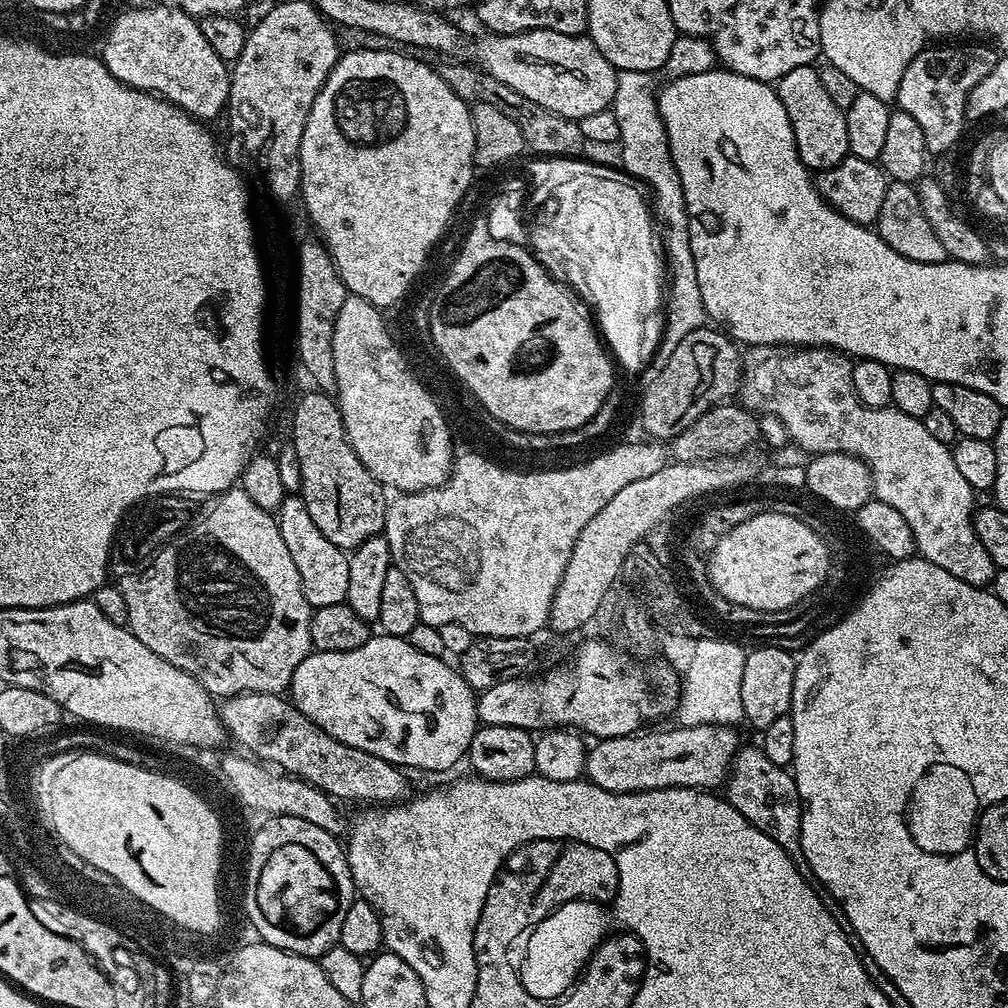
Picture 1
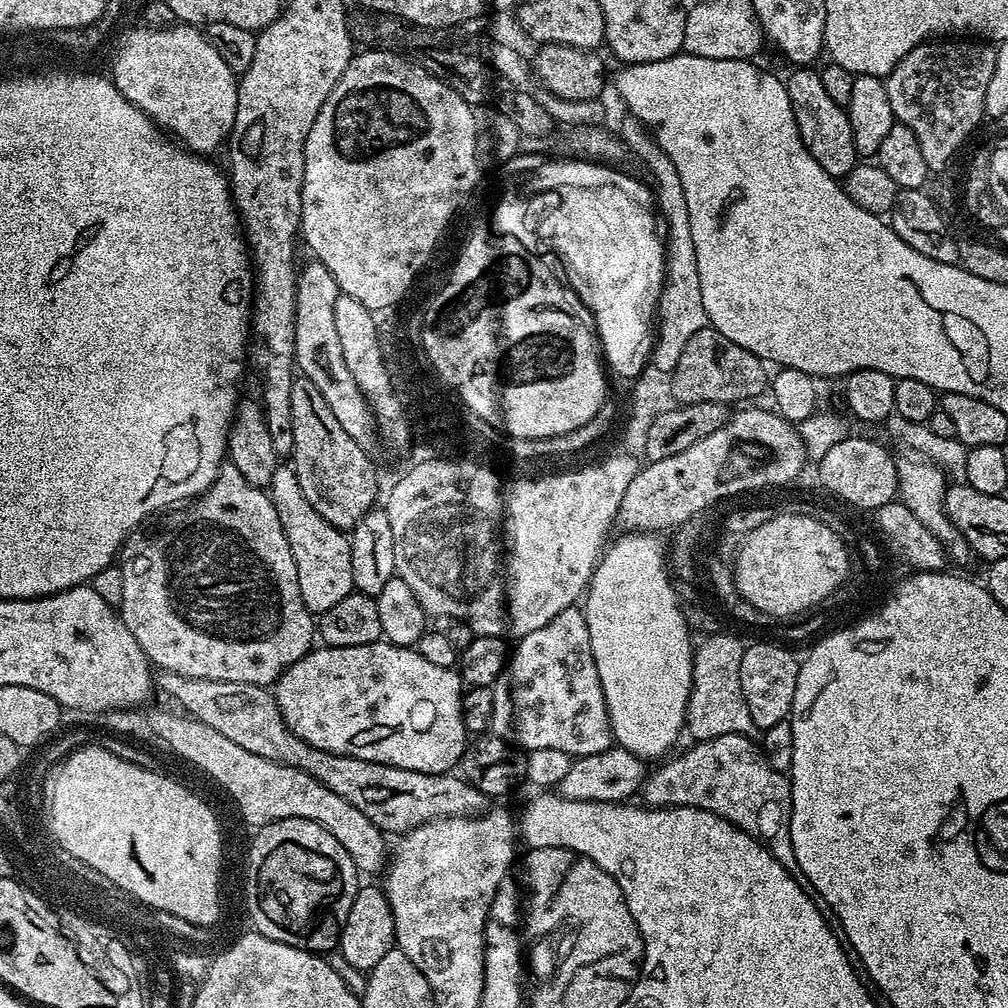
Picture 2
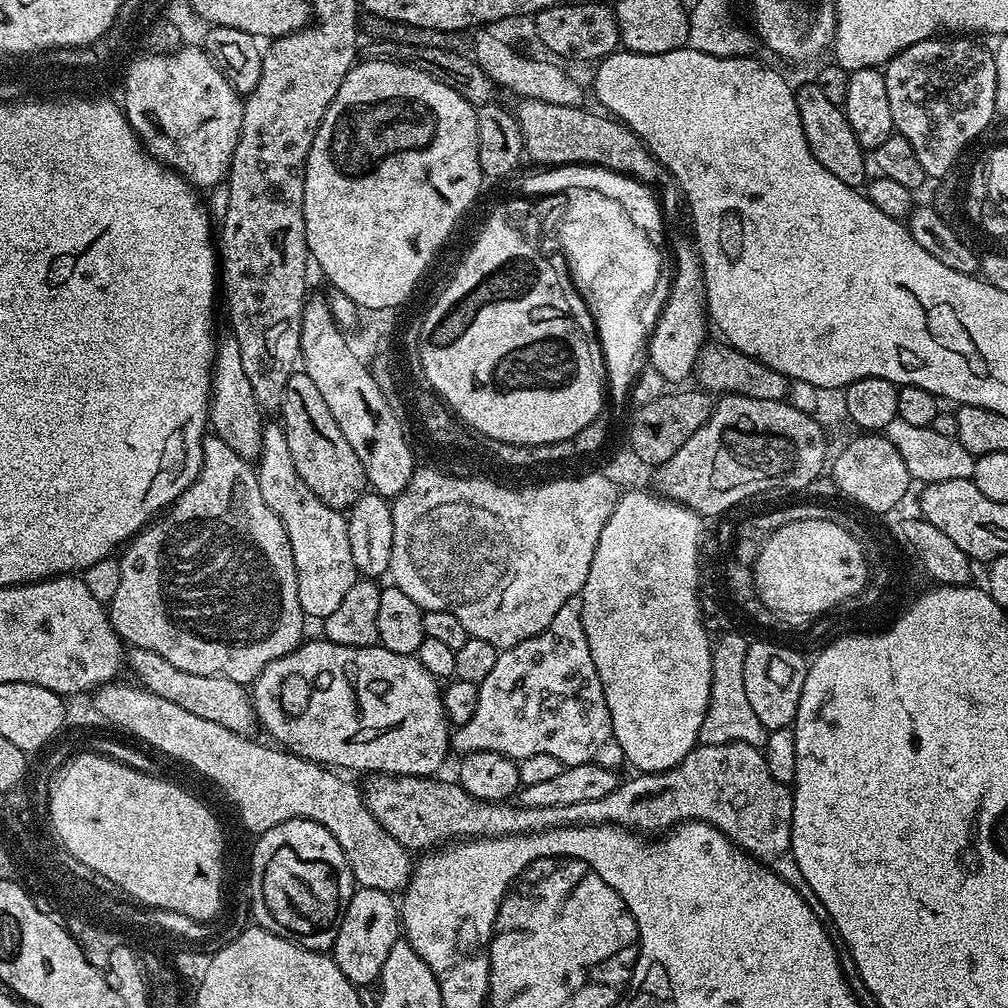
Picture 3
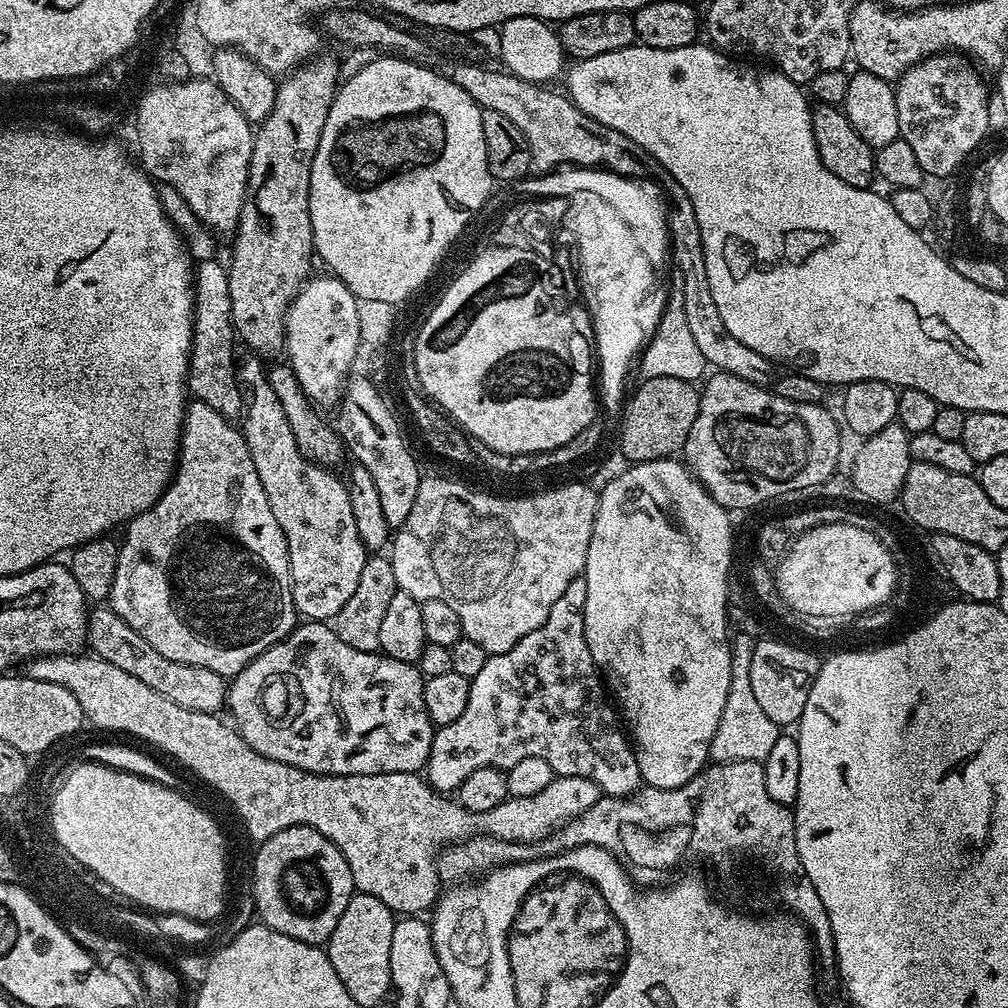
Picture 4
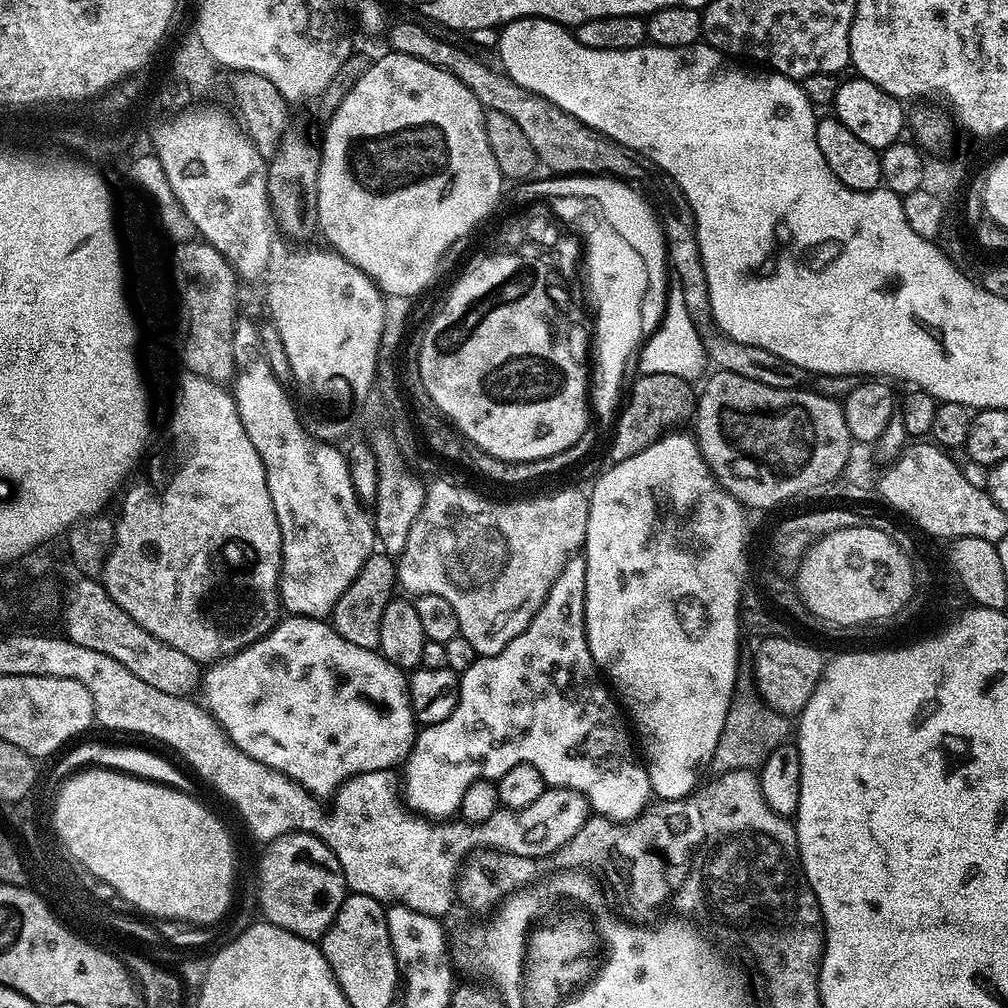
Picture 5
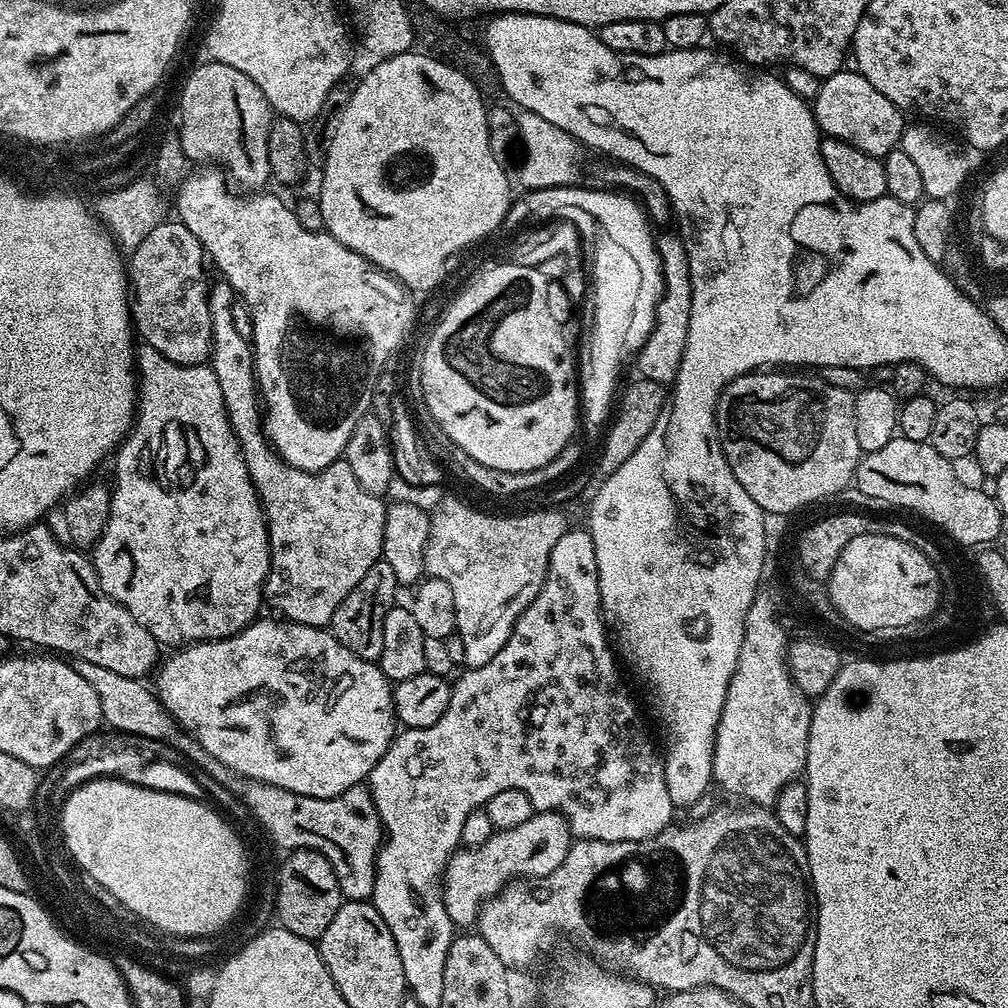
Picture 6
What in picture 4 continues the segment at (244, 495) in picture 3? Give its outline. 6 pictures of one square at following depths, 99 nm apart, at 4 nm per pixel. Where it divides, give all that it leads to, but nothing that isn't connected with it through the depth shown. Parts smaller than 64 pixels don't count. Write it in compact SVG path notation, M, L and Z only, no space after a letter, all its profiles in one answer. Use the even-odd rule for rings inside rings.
M193 399L187 405L178 453L178 467L172 473L172 480L156 503L134 519L127 521L123 529L124 544L122 540L119 545L118 570L114 574L114 586L110 597L110 607L114 610L114 614L118 614L118 618L122 618L126 626L130 626L130 630L142 634L142 638L146 638L146 642L150 642L150 646L154 646L158 654L170 658L170 662L214 670L214 674L225 678L238 675L251 660L258 658L258 654L262 654L279 640L285 640L298 623L298 613L292 597L293 582L288 561L288 540L284 536L282 526L278 526L278 518L270 506L262 482L258 482L258 470L254 470L254 458L250 458L244 433L237 425L235 428L232 424L235 423L229 417L218 414L218 410L214 410L214 406L210 406L204 400Z

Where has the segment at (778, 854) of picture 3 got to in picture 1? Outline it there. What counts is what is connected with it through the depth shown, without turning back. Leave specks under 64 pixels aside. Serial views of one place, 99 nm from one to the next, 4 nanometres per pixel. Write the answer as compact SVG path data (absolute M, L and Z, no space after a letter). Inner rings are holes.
M741 747L736 754L736 759L732 762L731 771L729 771L726 781L726 799L728 803L733 804L740 811L750 824L758 826L782 850L786 850L789 861L806 860L806 854L802 850L800 841L800 814L802 805L796 777L792 775L788 768L779 768L766 758L763 747L748 748Z

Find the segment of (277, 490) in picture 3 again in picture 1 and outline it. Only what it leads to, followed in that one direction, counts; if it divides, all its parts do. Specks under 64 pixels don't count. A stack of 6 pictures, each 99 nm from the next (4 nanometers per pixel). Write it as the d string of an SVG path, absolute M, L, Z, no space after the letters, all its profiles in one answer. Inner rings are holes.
M285 495L278 513L278 523L282 542L286 542L290 558L294 558L294 566L298 566L306 602L313 608L345 603L350 586L348 556L345 549L334 546L334 542L330 542L330 538L326 538L326 534L322 534L322 530L314 526L314 518L310 518L310 510L306 510L299 495Z

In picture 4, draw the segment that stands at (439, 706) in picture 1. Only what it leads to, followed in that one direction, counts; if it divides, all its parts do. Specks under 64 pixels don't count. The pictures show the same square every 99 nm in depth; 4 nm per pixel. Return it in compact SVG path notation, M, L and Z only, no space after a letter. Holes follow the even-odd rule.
M300 622L293 628L285 640L279 640L274 646L267 648L258 658L248 663L238 675L231 677L228 684L227 711L232 711L234 727L240 737L258 754L270 758L274 762L282 762L294 766L303 772L313 772L315 776L361 776L362 774L382 774L383 772L419 773L428 763L428 755L432 749L434 725L426 714L424 701L425 677L421 676L416 664L407 664L395 660L380 652L363 652L354 650L354 646L346 646L338 638L335 627L324 622Z

